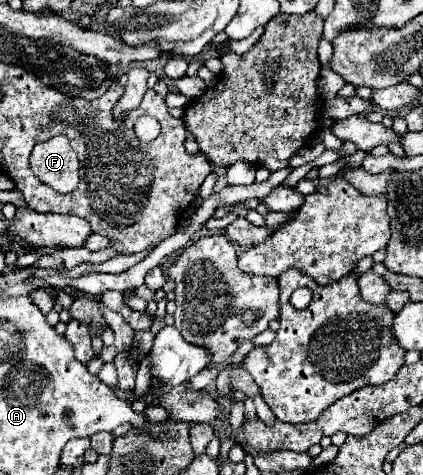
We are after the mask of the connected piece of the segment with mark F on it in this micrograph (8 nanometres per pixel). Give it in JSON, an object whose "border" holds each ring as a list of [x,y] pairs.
{"border":[[[54,136],[36,144],[30,156],[30,170],[34,176],[60,194],[68,194],[76,188],[78,168],[78,156],[66,136]]]}

